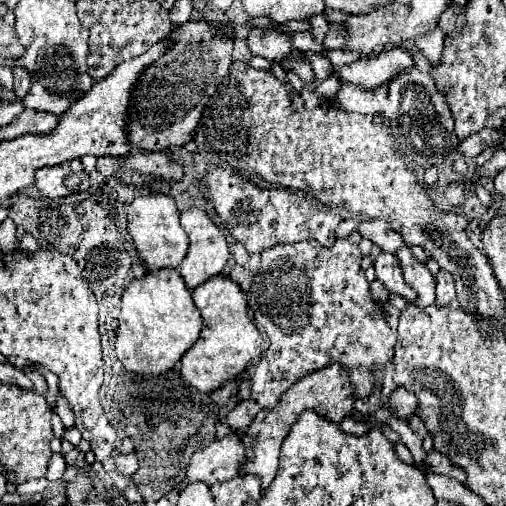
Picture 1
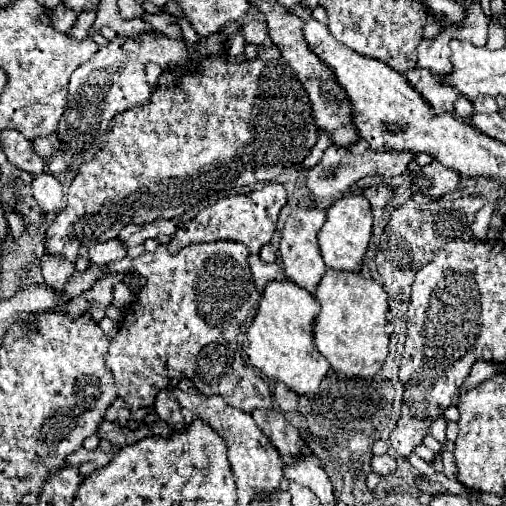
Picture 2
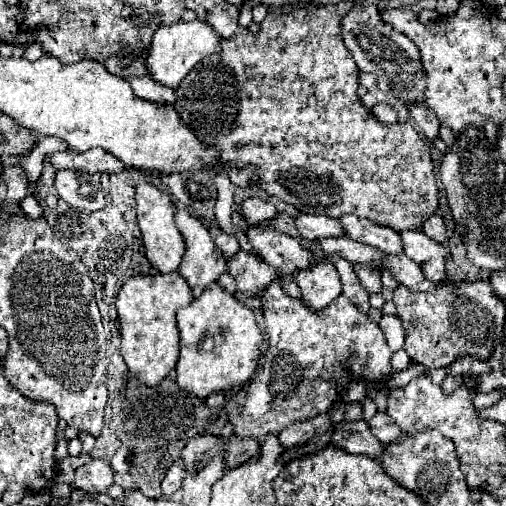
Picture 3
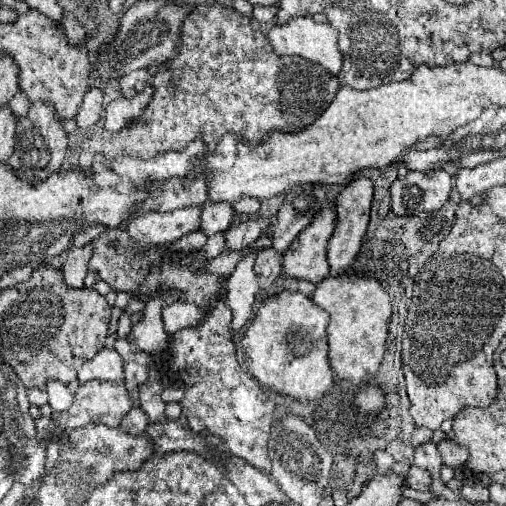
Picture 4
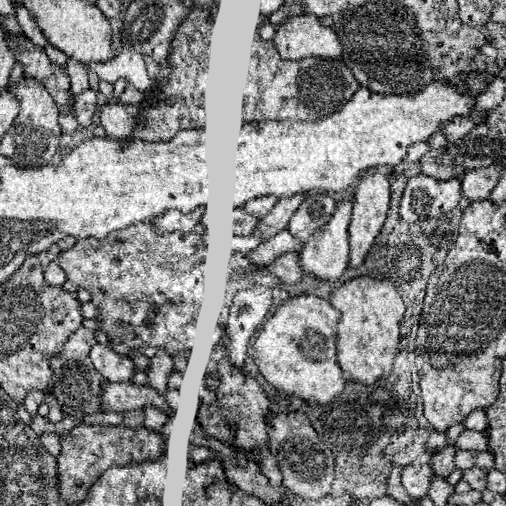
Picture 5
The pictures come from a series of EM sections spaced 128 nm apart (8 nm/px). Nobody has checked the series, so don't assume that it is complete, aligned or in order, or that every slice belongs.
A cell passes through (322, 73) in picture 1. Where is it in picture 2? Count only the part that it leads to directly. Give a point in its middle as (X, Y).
(191, 35)

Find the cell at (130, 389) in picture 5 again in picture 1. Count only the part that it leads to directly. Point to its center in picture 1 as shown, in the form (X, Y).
(469, 383)

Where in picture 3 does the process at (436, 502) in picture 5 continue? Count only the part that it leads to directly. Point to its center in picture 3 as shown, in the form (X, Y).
(95, 476)

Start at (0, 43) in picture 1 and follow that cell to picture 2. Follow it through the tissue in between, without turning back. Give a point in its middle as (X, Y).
(497, 35)

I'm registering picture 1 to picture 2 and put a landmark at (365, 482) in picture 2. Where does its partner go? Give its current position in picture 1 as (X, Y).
(140, 482)

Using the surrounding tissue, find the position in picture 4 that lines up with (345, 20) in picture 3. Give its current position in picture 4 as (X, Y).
(160, 20)

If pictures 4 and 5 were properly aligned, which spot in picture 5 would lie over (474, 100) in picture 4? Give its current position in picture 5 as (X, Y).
(487, 101)

